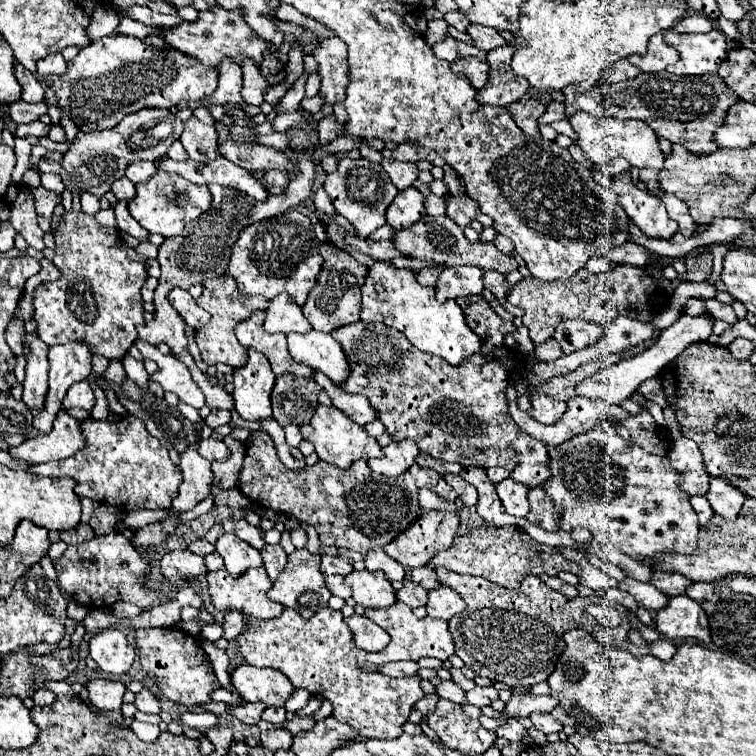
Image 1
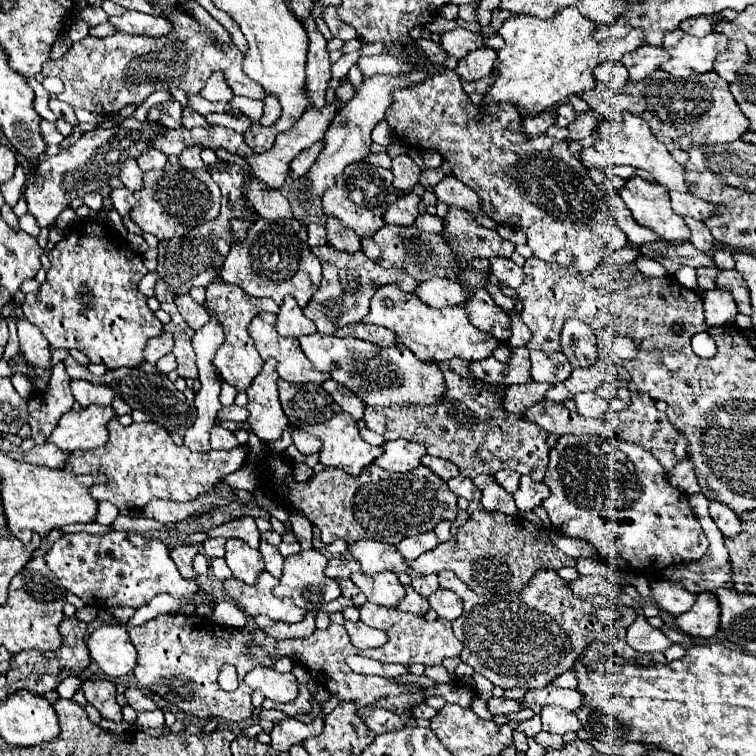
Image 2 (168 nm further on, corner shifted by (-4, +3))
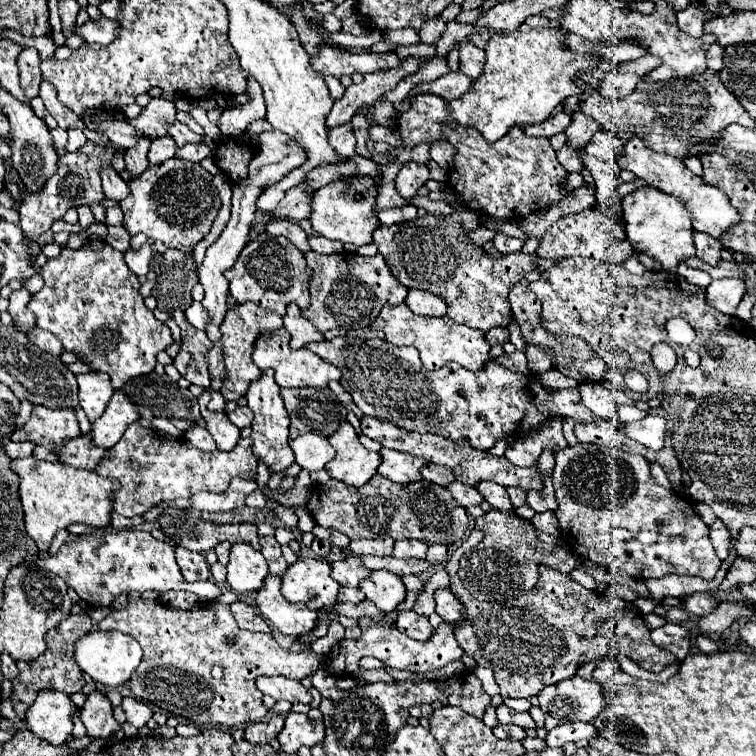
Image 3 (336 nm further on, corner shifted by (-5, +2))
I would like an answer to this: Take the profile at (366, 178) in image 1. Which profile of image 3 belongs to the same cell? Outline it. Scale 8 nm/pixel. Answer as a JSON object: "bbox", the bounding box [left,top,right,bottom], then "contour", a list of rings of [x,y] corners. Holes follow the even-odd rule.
{"bbox":[312,176,380,246],"contour":[[[354,176],[354,178],[338,178],[324,188],[314,192],[312,202],[312,228],[326,236],[328,240],[350,242],[354,246],[364,246],[372,242],[372,232],[380,226],[380,220],[374,212],[378,196],[378,186],[372,176]]]}

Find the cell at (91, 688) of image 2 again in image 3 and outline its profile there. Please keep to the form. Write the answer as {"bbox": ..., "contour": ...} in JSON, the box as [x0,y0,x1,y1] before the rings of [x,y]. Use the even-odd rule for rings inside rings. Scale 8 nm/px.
{"bbox":[80,690,124,738],"contour":[[[98,690],[88,694],[80,718],[88,728],[88,736],[92,738],[110,738],[116,732],[124,732],[122,724],[112,714],[110,700]]]}

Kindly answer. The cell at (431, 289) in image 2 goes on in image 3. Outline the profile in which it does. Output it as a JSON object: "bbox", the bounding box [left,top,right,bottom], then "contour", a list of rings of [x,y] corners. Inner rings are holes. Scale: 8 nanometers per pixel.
{"bbox":[406,290,448,316],"contour":[[[410,290],[406,304],[410,310],[414,310],[414,314],[420,316],[446,316],[448,312],[448,304],[444,302],[444,298],[426,290]]]}

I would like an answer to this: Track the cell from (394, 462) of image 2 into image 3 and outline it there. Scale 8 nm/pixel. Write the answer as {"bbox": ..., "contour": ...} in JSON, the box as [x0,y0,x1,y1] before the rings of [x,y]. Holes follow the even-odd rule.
{"bbox":[378,448,426,484],"contour":[[[382,448],[380,450],[382,456],[382,464],[378,466],[378,472],[398,484],[408,484],[408,482],[416,482],[422,478],[420,468],[426,464],[424,458],[412,456],[408,452],[398,452],[398,450],[390,450],[390,448]]]}

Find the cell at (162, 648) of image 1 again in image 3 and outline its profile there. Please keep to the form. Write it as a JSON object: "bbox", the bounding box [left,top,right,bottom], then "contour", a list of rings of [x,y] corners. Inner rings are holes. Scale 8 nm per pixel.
{"bbox":[100,600,322,726],"contour":[[[134,600],[128,602],[124,610],[112,610],[100,624],[100,630],[120,630],[138,640],[144,650],[138,670],[130,678],[130,690],[136,698],[156,704],[158,708],[180,714],[192,720],[198,726],[222,724],[222,726],[246,726],[248,722],[260,722],[266,716],[266,706],[262,704],[262,692],[254,686],[258,676],[276,676],[290,674],[294,680],[312,676],[322,666],[322,656],[314,652],[290,652],[278,646],[272,634],[264,632],[246,632],[236,626],[236,620],[230,614],[228,606],[222,604],[204,604],[188,612],[172,610],[156,600]]]}

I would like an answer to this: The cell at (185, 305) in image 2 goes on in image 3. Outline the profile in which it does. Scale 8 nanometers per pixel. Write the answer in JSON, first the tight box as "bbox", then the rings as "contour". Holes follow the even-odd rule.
{"bbox":[184,302,208,330],"contour":[[[192,302],[190,308],[186,308],[184,314],[186,314],[188,322],[190,322],[194,328],[204,330],[204,326],[206,326],[206,322],[208,322],[208,312],[204,310],[204,306],[202,306],[200,302]]]}

